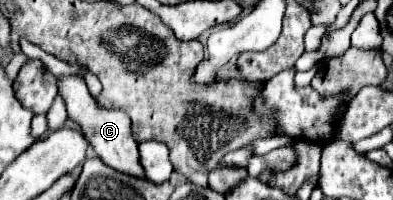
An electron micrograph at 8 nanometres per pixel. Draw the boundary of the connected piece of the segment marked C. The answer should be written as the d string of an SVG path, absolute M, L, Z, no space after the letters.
M61 75L61 77L57 77L57 89L59 89L59 95L65 101L69 119L73 119L81 127L83 135L87 137L87 141L95 149L97 157L101 157L105 165L109 165L109 167L113 167L117 171L137 175L137 177L145 177L143 169L141 169L141 163L139 163L137 141L131 137L131 121L129 121L129 117L125 113L121 113L119 109L101 107L93 99L93 95L89 93L89 89L87 89L81 75Z

